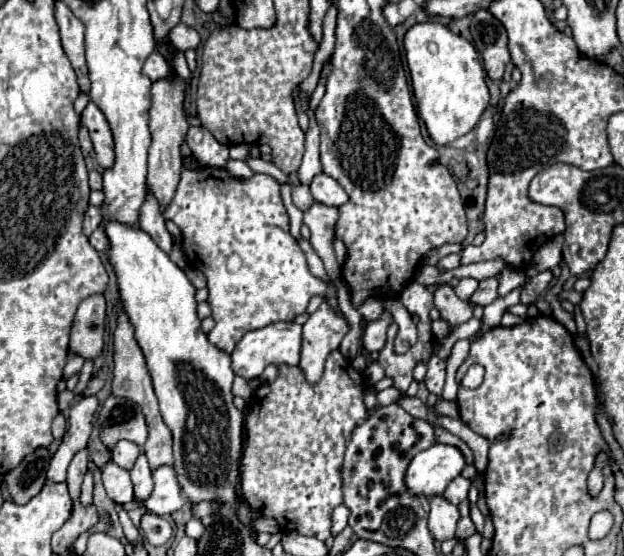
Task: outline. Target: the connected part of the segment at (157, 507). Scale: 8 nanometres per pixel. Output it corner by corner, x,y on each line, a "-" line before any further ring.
160,466
154,470
154,490
146,500
134,500
132,508
144,508
152,514
166,516
172,514
174,510
180,510
186,500
180,494
180,486
176,482
176,474
172,466

